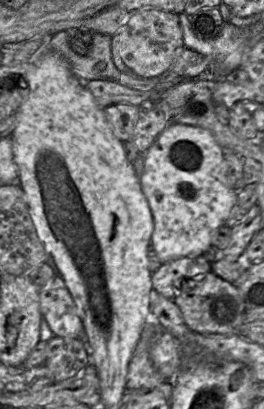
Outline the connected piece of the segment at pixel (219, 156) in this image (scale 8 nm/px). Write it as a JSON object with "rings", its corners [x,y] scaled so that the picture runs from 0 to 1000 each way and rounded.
{"rings":[[[659,301],[633,311],[553,369],[545,421],[527,440],[527,450],[576,531],[580,560],[568,582],[568,599],[583,606],[591,623],[614,645],[697,628],[742,631],[769,626],[769,619],[803,601],[803,577],[830,555],[852,550],[852,543],[871,526],[875,511],[890,499],[898,499],[898,469],[886,460],[864,452],[864,443],[852,435],[852,399],[845,391],[841,359],[822,350],[792,318],[750,308]]]}

